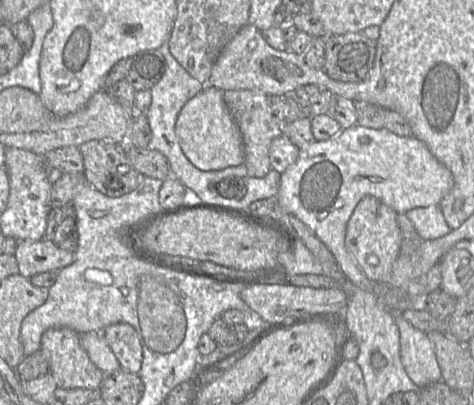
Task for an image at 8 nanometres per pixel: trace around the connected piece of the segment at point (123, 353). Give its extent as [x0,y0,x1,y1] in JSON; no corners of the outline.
[102,322,143,374]

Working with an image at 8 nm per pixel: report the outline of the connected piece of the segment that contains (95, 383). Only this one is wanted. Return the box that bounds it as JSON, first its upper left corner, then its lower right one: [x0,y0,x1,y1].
[40,327,103,389]

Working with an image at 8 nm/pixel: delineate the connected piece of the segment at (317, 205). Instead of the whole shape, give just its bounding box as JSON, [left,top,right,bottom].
[276,124,454,387]

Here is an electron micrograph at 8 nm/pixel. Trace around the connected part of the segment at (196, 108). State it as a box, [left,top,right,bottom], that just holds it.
[175,85,244,171]

